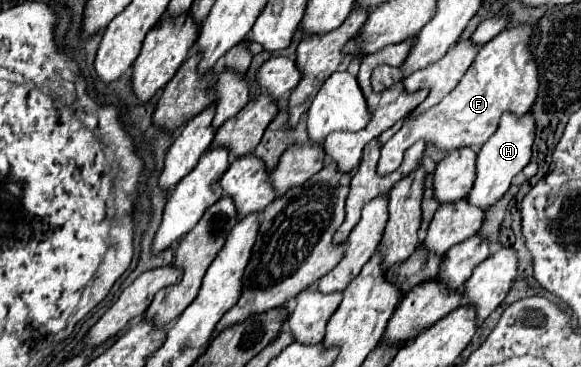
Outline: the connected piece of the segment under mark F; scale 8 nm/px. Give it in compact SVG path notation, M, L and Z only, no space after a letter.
M513 27L503 29L503 33L485 43L479 49L471 69L467 69L467 75L461 77L459 85L451 93L447 93L441 103L431 107L417 119L407 121L381 147L377 175L385 177L393 173L401 165L403 153L415 141L431 143L445 153L451 153L453 149L461 147L471 147L473 151L479 151L481 145L497 131L503 113L513 113L515 117L527 115L535 103L539 87L537 65L533 61L531 51L527 49L527 39L531 39L531 27Z

